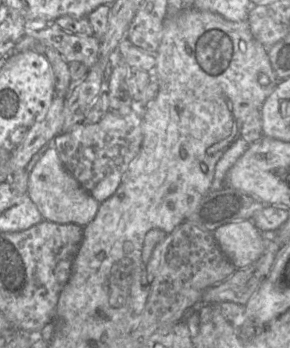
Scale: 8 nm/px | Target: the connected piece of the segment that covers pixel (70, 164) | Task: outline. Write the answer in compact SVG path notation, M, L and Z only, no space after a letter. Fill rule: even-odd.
M132 104L130 111L121 115L109 110L97 123L78 124L54 139L64 168L99 203L114 194L129 164L138 154L142 140L142 118L140 110Z

